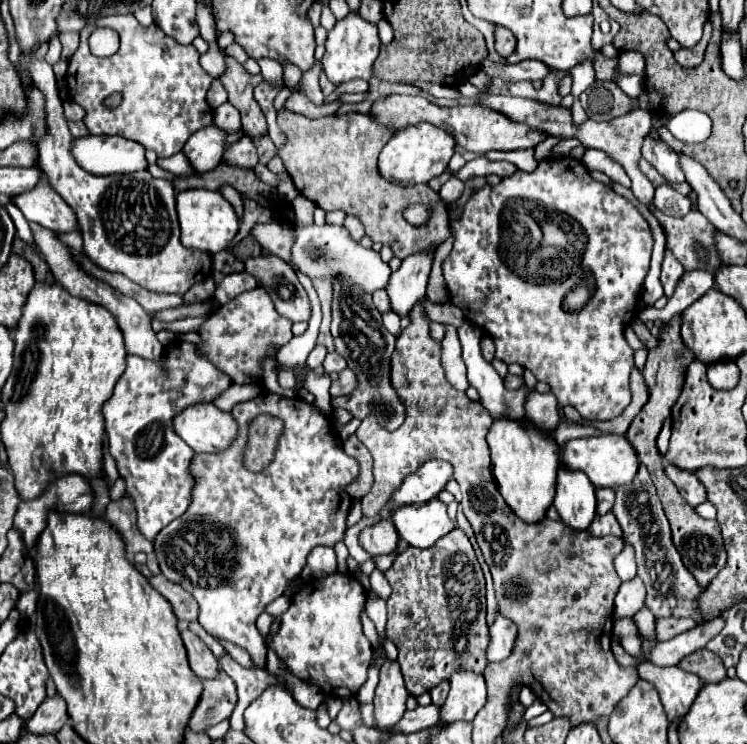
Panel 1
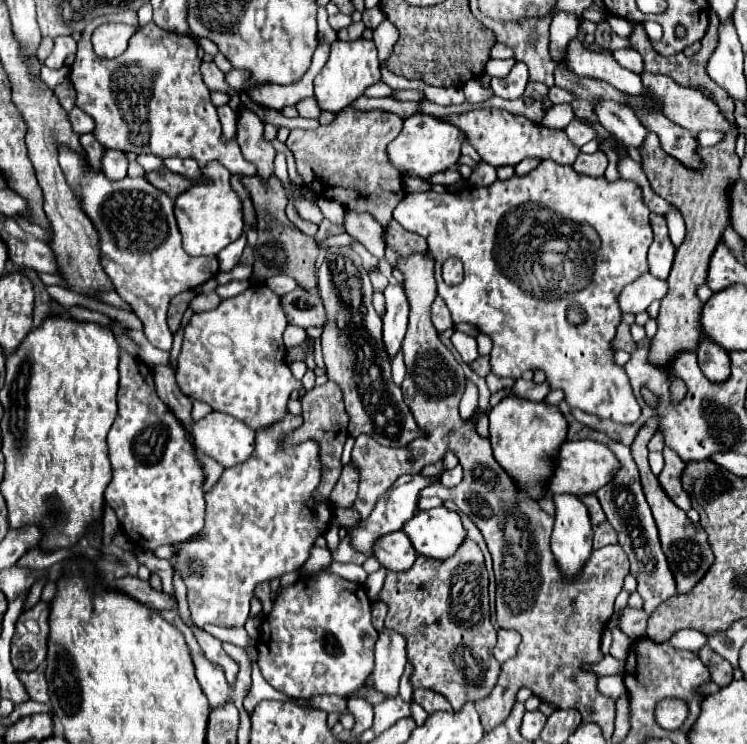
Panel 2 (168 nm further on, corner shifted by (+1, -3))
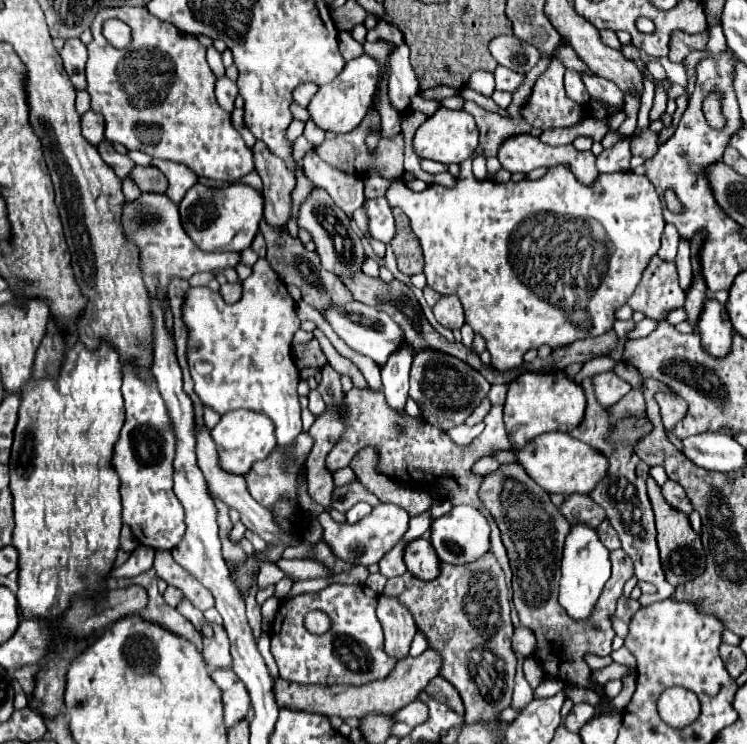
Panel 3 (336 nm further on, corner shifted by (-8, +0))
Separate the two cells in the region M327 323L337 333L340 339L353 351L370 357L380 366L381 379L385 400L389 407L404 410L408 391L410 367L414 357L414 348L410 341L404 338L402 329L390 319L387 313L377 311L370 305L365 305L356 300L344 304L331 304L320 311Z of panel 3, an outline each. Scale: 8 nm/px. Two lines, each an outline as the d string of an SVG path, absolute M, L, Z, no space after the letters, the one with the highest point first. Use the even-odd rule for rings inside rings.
M356 300L344 304L331 304L320 311L327 323L337 333L340 339L353 351L370 357L379 366L389 360L390 354L397 350L399 344L405 339L399 325L390 319L387 313L377 311L370 305L365 305Z
M404 339L390 354L389 360L380 366L381 379L385 400L389 407L396 410L404 410L408 391L410 367L414 357L414 348L410 341Z

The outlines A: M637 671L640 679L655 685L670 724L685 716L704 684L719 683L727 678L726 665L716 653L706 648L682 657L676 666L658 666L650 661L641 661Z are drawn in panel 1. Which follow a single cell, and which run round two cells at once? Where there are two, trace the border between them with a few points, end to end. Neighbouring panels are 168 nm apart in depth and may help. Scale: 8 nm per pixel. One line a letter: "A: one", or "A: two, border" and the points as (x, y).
A: two, border (675, 666), (692, 672), (703, 684)

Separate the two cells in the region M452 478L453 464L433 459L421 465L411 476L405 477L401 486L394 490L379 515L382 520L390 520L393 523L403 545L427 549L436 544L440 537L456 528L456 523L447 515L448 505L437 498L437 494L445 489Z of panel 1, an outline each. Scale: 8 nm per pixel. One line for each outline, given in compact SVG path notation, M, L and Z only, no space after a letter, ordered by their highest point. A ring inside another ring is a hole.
M433 459L421 465L411 476L405 477L401 486L392 493L385 507L379 512L382 520L390 520L392 508L399 505L420 504L437 498L447 482L454 478L453 464Z
M439 498L420 504L392 508L390 521L403 545L427 549L452 532L456 523L447 515L447 504Z

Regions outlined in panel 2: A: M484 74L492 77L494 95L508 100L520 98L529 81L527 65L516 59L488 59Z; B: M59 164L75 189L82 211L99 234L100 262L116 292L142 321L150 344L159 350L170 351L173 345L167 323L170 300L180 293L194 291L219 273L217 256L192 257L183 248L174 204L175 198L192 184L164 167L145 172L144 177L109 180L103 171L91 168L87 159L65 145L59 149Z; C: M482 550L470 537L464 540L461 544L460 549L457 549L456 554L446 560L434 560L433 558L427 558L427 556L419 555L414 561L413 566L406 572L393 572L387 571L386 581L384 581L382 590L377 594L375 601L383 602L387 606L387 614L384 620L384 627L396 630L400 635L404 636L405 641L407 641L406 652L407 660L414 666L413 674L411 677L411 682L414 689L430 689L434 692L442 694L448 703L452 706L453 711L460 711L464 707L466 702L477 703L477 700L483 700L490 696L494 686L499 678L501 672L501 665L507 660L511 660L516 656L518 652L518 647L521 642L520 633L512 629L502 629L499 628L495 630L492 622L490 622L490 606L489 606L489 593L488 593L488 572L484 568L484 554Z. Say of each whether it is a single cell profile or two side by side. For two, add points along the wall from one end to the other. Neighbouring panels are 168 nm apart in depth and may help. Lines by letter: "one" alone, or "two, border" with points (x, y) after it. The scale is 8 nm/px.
A: two, border (516, 61), (503, 77), (492, 77)
B: two, border (144, 177), (159, 188), (174, 201)
C: two, border (497, 630), (492, 654), (501, 664)

